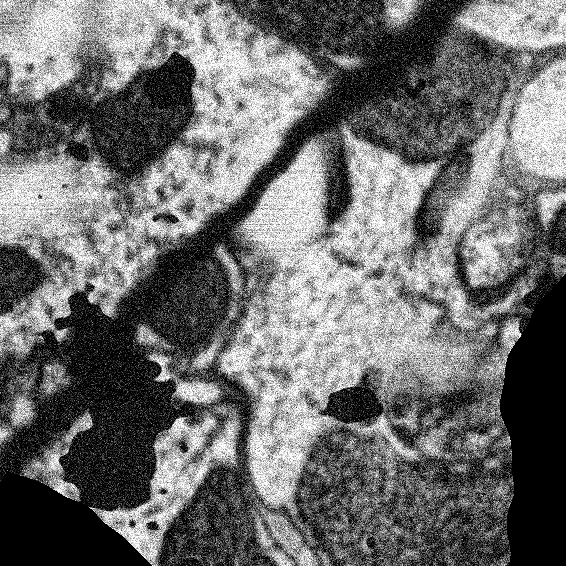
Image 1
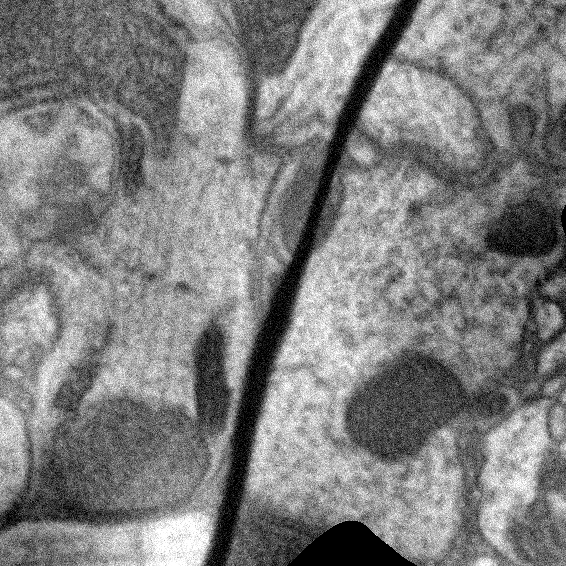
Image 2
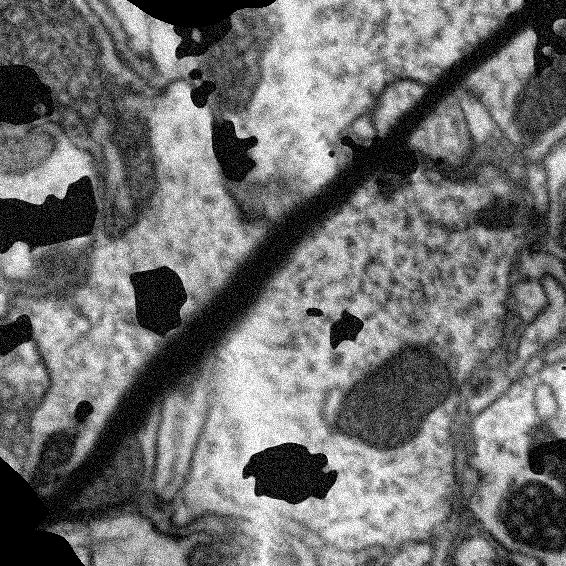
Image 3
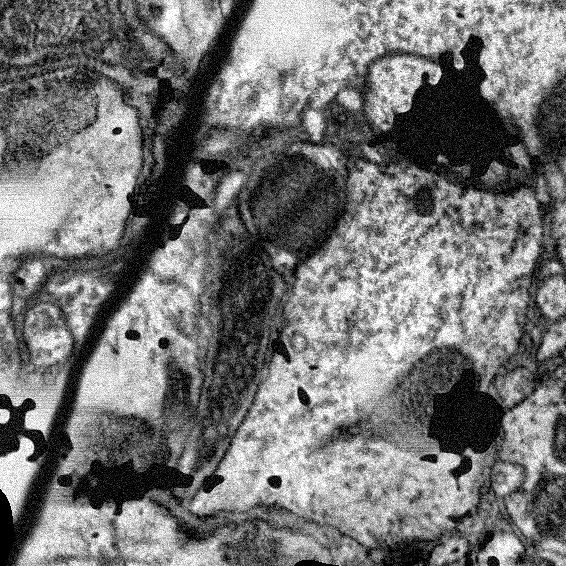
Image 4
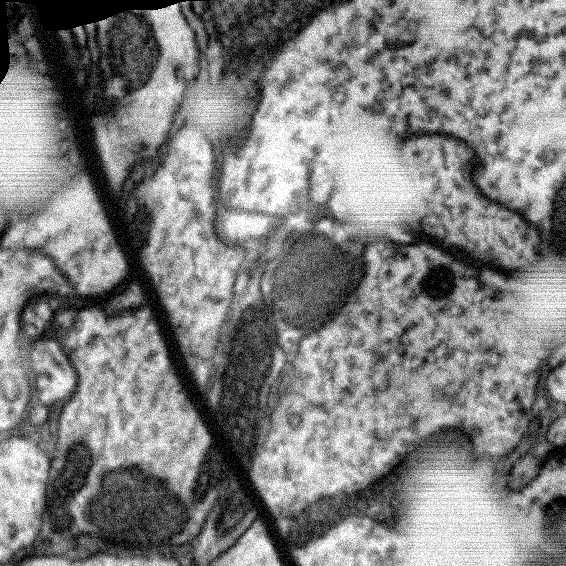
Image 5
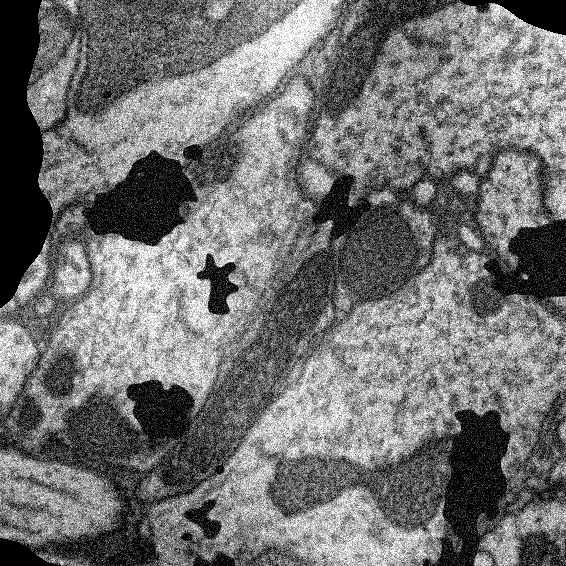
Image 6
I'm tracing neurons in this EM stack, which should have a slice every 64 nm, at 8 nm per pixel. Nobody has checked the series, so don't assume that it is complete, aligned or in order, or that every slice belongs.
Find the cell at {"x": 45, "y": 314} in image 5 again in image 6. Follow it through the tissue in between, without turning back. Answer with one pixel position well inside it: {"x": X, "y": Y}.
{"x": 73, "y": 218}

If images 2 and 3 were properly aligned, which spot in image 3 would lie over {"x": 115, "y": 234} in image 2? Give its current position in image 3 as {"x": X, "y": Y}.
{"x": 96, "y": 275}

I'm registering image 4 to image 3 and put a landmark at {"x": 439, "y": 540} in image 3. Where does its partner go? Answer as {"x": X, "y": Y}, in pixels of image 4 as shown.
{"x": 469, "y": 536}

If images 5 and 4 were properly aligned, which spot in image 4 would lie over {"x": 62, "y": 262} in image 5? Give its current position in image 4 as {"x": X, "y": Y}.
{"x": 59, "y": 235}

